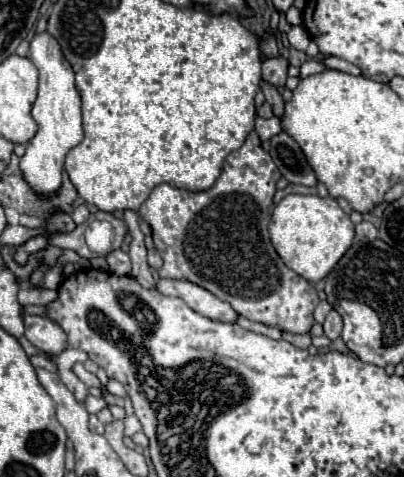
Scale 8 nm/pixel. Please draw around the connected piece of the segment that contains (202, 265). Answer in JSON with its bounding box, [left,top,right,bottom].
[138,132,320,334]

